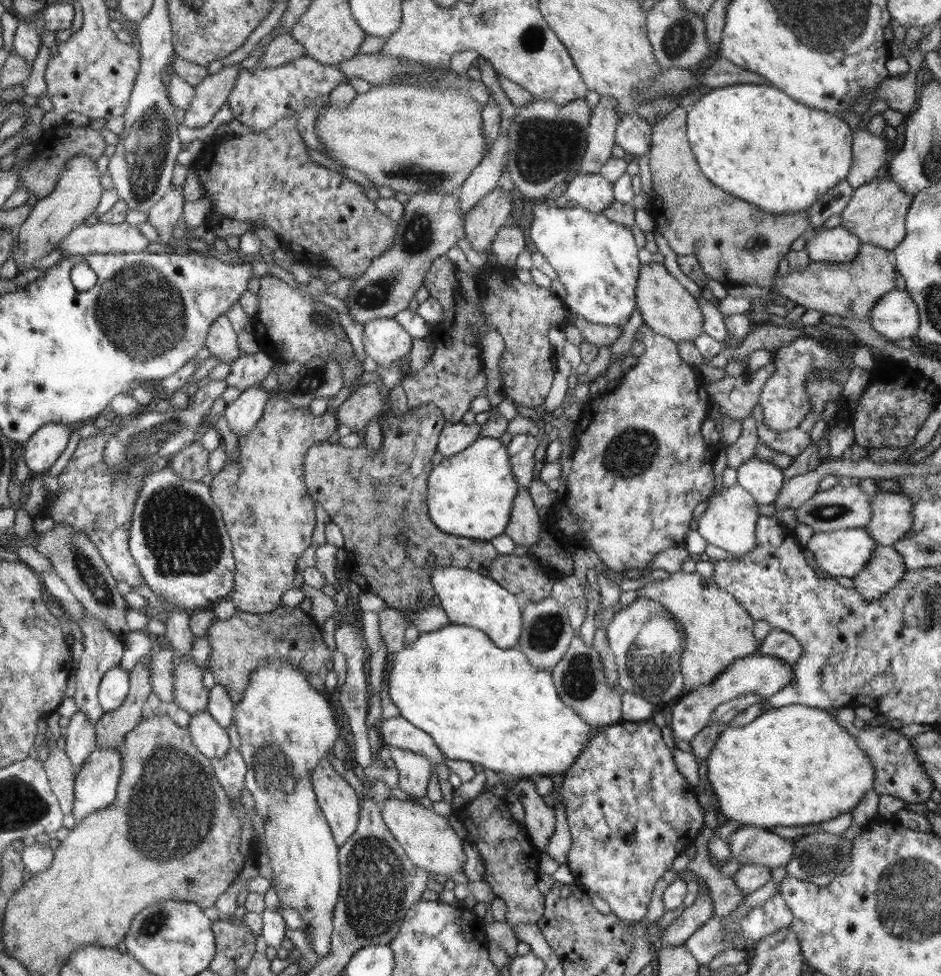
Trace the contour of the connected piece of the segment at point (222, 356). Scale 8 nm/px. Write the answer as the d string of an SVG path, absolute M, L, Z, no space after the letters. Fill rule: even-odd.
M225 315L218 316L211 324L205 345L210 355L218 357L219 363L233 363L242 354L238 349L237 335Z

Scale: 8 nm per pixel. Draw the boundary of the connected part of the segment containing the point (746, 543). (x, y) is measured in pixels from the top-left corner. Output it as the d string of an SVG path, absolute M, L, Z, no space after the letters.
M723 486L719 491L714 490L708 496L708 508L701 514L698 520L697 531L705 538L707 544L713 544L718 548L724 548L732 555L749 554L758 544L756 541L756 522L760 518L758 503L744 487Z

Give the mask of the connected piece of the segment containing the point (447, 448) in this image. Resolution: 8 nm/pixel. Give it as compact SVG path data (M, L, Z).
M447 423L439 435L437 452L444 457L458 455L466 451L479 437L478 424Z

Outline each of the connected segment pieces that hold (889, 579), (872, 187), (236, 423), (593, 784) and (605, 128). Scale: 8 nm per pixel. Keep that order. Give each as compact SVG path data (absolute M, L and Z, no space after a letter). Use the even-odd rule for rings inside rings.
M878 546L866 566L852 578L854 588L869 601L880 599L902 581L906 570L902 556L893 546Z
M889 176L872 178L854 189L853 196L840 214L841 226L854 233L861 242L873 244L887 251L894 250L906 236L905 220L911 205L908 196Z
M261 384L241 391L240 396L227 404L222 413L230 430L240 437L248 437L250 430L256 428L271 394Z
M652 720L637 724L636 731L633 733L626 730L622 723L605 726L599 729L597 734L590 739L587 749L580 753L570 770L565 771L566 776L562 780L562 789L560 790L562 810L565 812L571 832L571 850L567 857L568 868L576 878L577 884L581 885L586 891L593 890L602 900L606 900L608 906L612 909L612 914L622 922L639 922L644 919L644 916L647 916L648 905L656 882L664 876L666 870L673 870L674 859L694 844L695 839L704 827L705 809L700 806L697 798L699 790L692 787L690 782L678 771L678 766L674 761L674 753L672 753L674 748L669 748L667 743L662 739L661 728Z
M602 96L599 104L591 112L586 134L586 150L580 163L579 174L596 174L602 165L612 157L618 110L616 102Z

